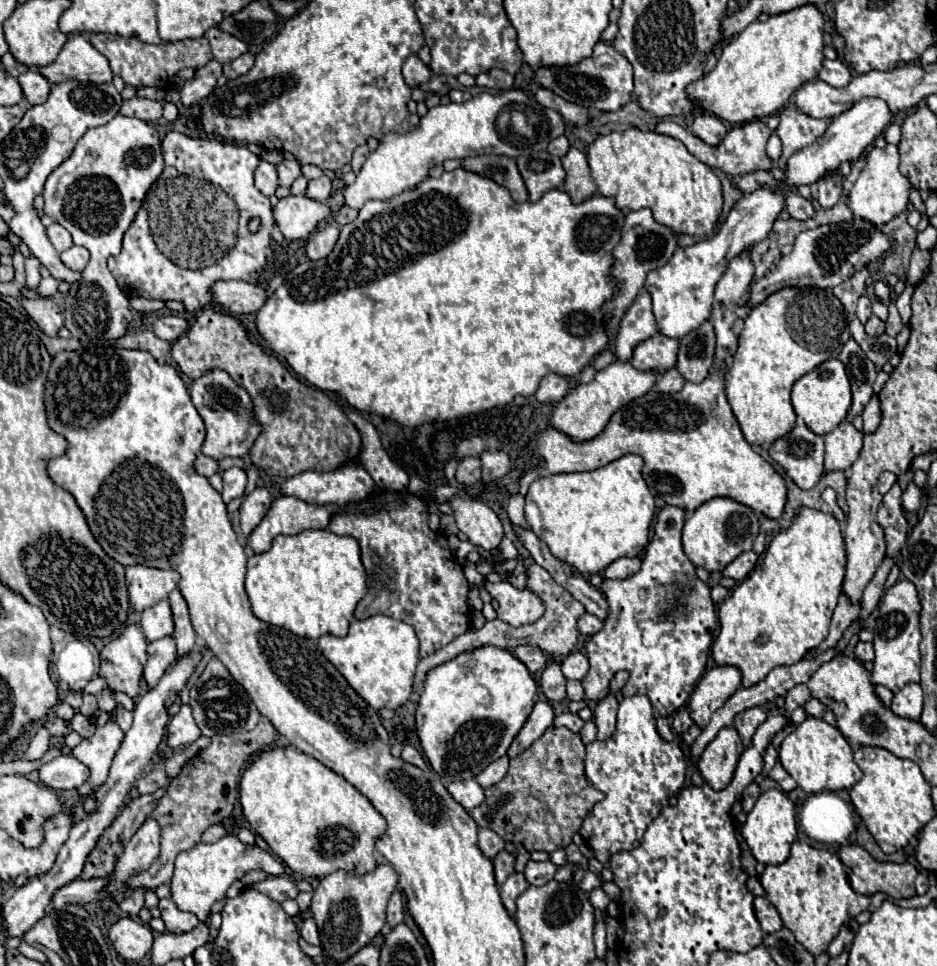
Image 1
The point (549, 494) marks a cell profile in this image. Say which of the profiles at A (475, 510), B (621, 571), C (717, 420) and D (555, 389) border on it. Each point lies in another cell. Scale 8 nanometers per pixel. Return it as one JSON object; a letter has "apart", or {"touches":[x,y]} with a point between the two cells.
{"A":"apart","B":{"touches":[619,558]},"C":{"touches":[599,468]},"D":"apart"}

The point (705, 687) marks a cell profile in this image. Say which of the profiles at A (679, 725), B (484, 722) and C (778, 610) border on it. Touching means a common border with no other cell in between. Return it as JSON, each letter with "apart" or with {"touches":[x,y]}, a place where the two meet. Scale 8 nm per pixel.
{"A":{"touches":[689,715]},"B":"apart","C":{"touches":[731,666]}}

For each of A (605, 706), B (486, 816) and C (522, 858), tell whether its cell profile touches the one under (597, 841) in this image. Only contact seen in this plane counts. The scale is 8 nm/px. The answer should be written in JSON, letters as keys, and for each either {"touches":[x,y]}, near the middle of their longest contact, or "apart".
{"A":{"touches":[615,722]},"B":{"touches":[591,786]},"C":"apart"}

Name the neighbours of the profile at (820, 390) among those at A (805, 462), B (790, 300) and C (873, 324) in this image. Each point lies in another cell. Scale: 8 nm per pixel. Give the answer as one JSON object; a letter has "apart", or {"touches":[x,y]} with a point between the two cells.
{"A":{"touches":[809,428]},"B":{"touches":[799,378]},"C":"apart"}

